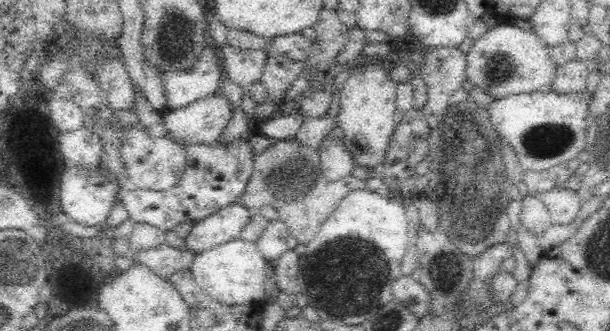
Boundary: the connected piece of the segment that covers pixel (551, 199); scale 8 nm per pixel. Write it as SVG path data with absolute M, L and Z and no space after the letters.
M554 188L544 193L528 194L538 196L546 205L553 224L567 225L573 223L581 209L577 192L571 189Z

